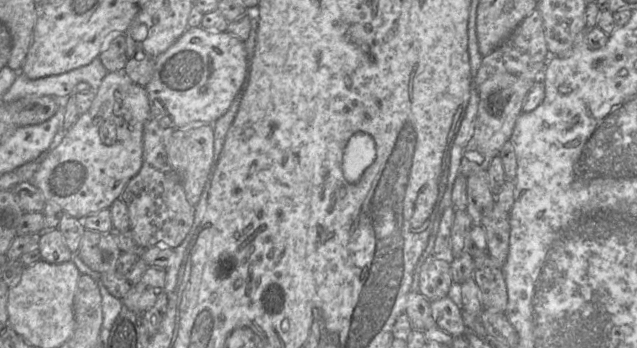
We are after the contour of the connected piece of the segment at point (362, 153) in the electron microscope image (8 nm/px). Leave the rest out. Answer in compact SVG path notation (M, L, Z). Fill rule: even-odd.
M364 132L350 137L343 153L342 170L347 182L358 182L364 171L374 162L376 155L373 138Z

